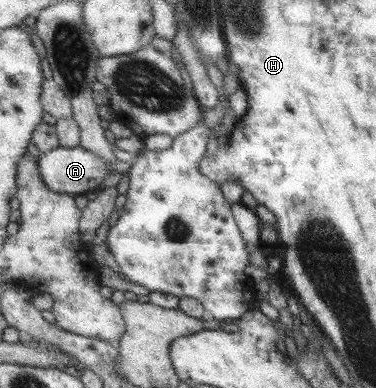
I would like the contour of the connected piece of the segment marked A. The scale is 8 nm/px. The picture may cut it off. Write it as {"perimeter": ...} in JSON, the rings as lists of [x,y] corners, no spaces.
{"perimeter":[[[81,145],[73,148],[55,147],[46,154],[42,154],[38,162],[38,169],[42,181],[53,191],[58,193],[81,195],[88,190],[99,189],[99,183],[105,176],[109,176],[112,168],[109,161],[85,150]]]}

